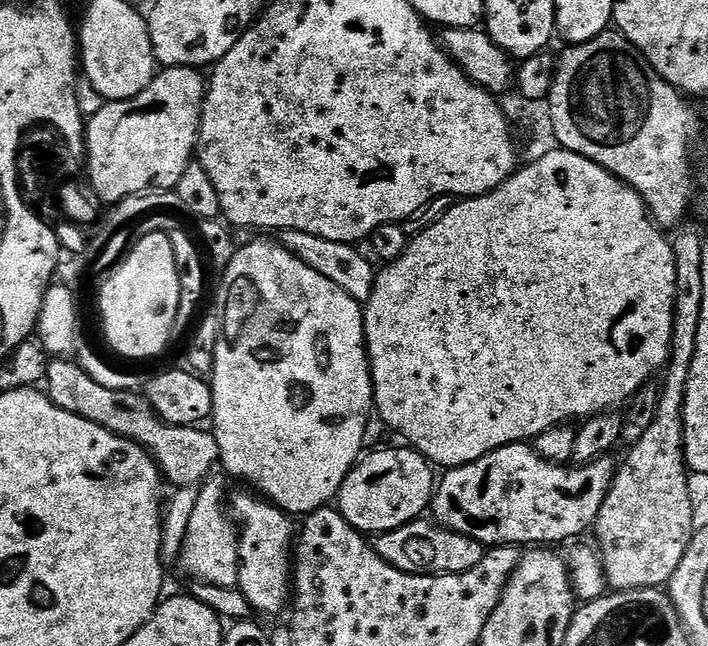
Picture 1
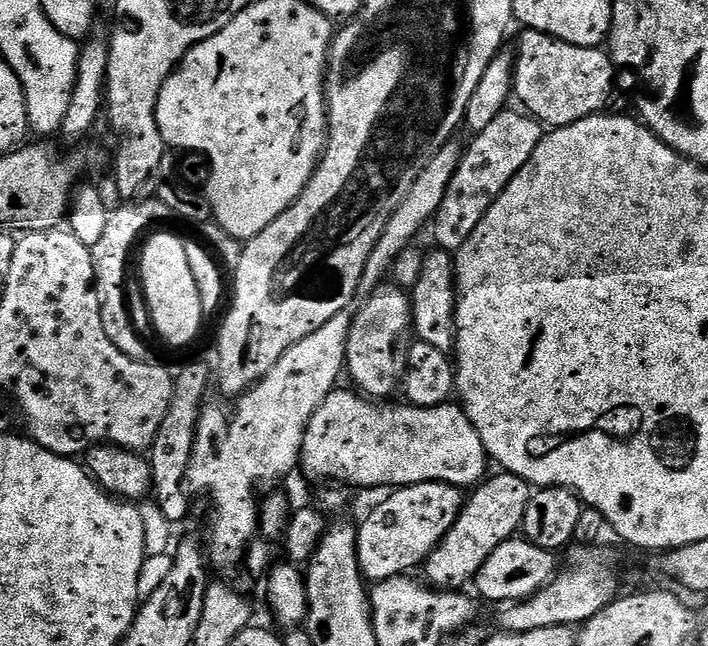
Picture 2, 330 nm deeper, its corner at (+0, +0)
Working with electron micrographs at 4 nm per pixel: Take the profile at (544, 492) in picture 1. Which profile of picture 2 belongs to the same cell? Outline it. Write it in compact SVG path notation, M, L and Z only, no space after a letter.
M426 482L412 484L408 488L397 488L389 491L388 496L364 521L359 521L357 534L357 554L360 558L360 569L369 581L379 582L395 576L411 573L411 568L419 569L428 559L428 555L444 540L444 536L456 524L462 507L461 489L452 484Z

